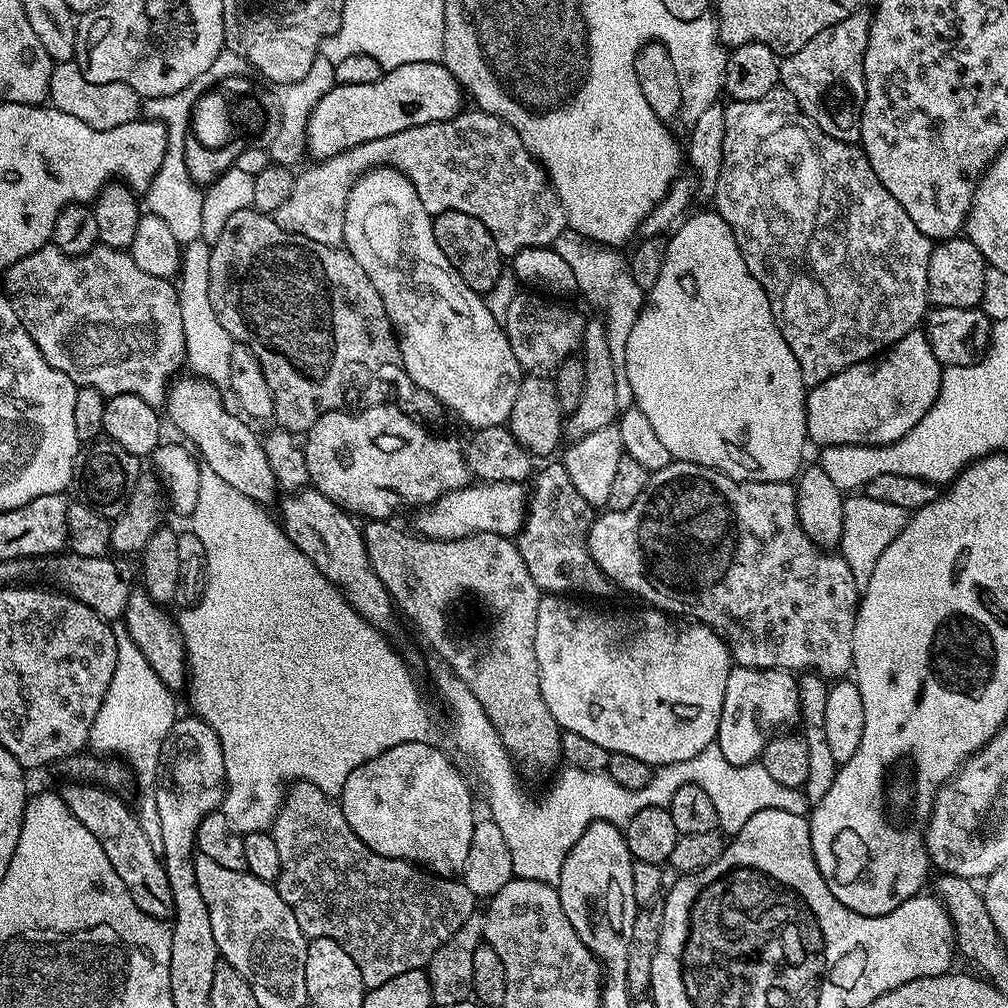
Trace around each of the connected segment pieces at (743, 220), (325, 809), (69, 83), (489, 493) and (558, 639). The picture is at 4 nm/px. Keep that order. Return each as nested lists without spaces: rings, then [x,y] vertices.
[[[777,86],[773,92],[766,94],[766,98],[758,98],[754,102],[732,100],[724,109],[724,118],[726,120],[724,157],[720,167],[720,177],[716,183],[714,208],[730,226],[750,274],[754,274],[754,278],[758,278],[758,282],[766,290],[772,303],[772,312],[776,316],[776,323],[780,325],[794,358],[798,358],[805,385],[818,385],[850,366],[873,359],[887,352],[906,334],[917,331],[930,308],[928,267],[934,244],[926,234],[918,230],[918,226],[914,226],[910,214],[906,214],[898,198],[894,198],[894,194],[890,194],[890,190],[882,186],[867,156],[864,155],[863,147],[847,140],[839,140],[822,131],[801,110],[796,99],[783,86]]]
[[[302,780],[293,783],[291,787],[287,789],[280,805],[280,812],[276,815],[276,821],[272,823],[270,829],[272,836],[276,839],[278,858],[280,859],[280,874],[275,881],[275,886],[280,891],[280,897],[290,906],[290,910],[294,910],[294,918],[298,918],[298,926],[304,931],[305,936],[309,940],[330,938],[341,944],[346,950],[346,954],[350,954],[350,958],[354,958],[354,962],[358,962],[358,970],[362,970],[362,982],[365,989],[382,986],[382,982],[390,982],[390,978],[398,978],[398,974],[406,974],[406,970],[427,969],[437,950],[450,937],[458,934],[460,927],[477,911],[478,898],[474,894],[470,894],[470,890],[459,879],[438,876],[409,861],[386,858],[382,854],[370,850],[370,846],[366,846],[366,842],[362,842],[362,838],[358,838],[358,834],[354,834],[354,830],[350,830],[350,822],[346,822],[346,814],[340,808],[339,803],[333,797],[324,795],[324,791],[311,784],[310,781]]]
[[[77,59],[57,63],[52,72],[49,99],[51,105],[86,122],[92,129],[114,129],[139,117],[142,98],[130,86],[122,82],[91,82],[84,74],[84,67]]]
[[[480,482],[473,486],[465,486],[447,492],[444,496],[439,496],[432,504],[421,507],[420,512],[416,516],[415,531],[421,537],[429,540],[457,540],[463,536],[472,536],[476,532],[493,532],[499,536],[509,538],[515,537],[520,529],[524,527],[526,519],[526,488],[523,483],[507,484],[506,482],[498,482],[497,484],[489,484]]]
[[[544,594],[540,597],[538,618],[534,630],[534,650],[540,671],[540,689],[542,698],[564,732],[582,734],[582,738],[590,738],[590,742],[598,742],[609,754],[617,752],[630,758],[638,758],[643,764],[663,766],[686,762],[706,749],[713,747],[718,734],[718,722],[722,718],[722,702],[726,698],[726,682],[732,673],[734,661],[728,645],[713,628],[699,622],[688,622],[685,628],[676,629],[671,615],[661,612],[659,608],[645,607],[645,612],[599,612],[596,608],[587,608],[579,599],[571,600],[568,594]]]

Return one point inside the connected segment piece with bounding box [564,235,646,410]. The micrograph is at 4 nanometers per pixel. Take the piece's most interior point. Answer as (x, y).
(606, 279)

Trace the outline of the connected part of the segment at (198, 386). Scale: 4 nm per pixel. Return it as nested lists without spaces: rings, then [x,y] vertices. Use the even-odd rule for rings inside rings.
[[[191,379],[184,380],[180,384],[178,382],[173,387],[166,402],[167,423],[169,420],[185,436],[183,439],[195,449],[199,459],[206,465],[207,471],[208,468],[212,471],[209,473],[213,477],[230,482],[236,490],[246,494],[251,500],[265,502],[264,500],[270,499],[278,490],[276,472],[271,469],[270,462],[267,461],[261,437],[256,437],[256,432],[252,429],[255,427],[221,403],[220,397],[216,395],[216,389],[208,380]]]

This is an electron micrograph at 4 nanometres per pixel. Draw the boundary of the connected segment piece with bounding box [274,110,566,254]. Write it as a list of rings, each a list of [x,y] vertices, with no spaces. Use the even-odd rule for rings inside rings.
[[[469,110],[461,111],[459,116],[455,116],[449,120],[434,122],[433,124],[427,124],[426,126],[414,126],[410,130],[402,130],[398,134],[387,136],[381,140],[371,140],[365,144],[359,144],[353,148],[346,149],[344,152],[340,152],[337,156],[332,156],[329,160],[321,160],[313,163],[311,165],[313,168],[308,168],[304,173],[299,173],[299,175],[296,176],[294,190],[290,190],[290,198],[286,198],[286,202],[282,202],[282,206],[278,206],[278,210],[274,214],[278,226],[282,226],[282,230],[286,230],[295,236],[306,238],[310,242],[318,242],[319,244],[325,244],[331,248],[343,245],[344,211],[346,210],[346,202],[348,201],[348,195],[354,186],[354,182],[359,176],[363,176],[369,168],[388,165],[398,169],[398,171],[411,182],[414,186],[414,190],[418,190],[418,194],[422,198],[422,206],[428,211],[429,216],[437,216],[437,214],[445,212],[446,210],[462,210],[466,214],[478,218],[478,222],[482,222],[482,226],[486,226],[486,230],[490,230],[494,242],[502,254],[515,254],[522,251],[524,248],[543,248],[545,246],[555,245],[557,243],[555,240],[559,238],[560,231],[565,231],[566,217],[564,215],[564,207],[560,205],[560,197],[557,196],[555,188],[552,187],[545,169],[537,163],[532,153],[528,151],[528,147],[522,142],[520,133],[515,132],[506,121],[499,120],[497,116],[491,116],[489,112],[482,112],[479,110],[471,110],[472,112],[468,111]]]

